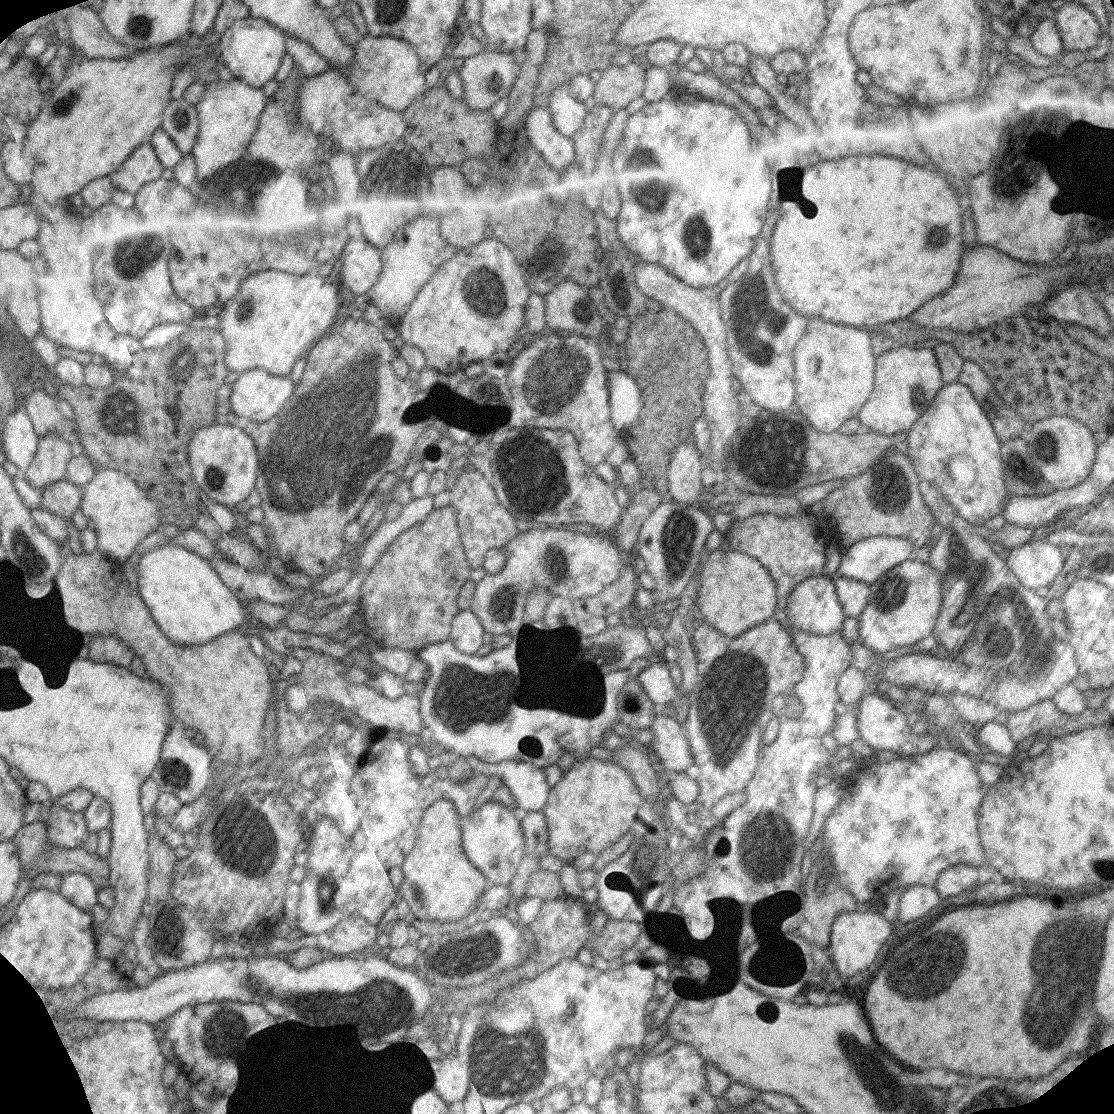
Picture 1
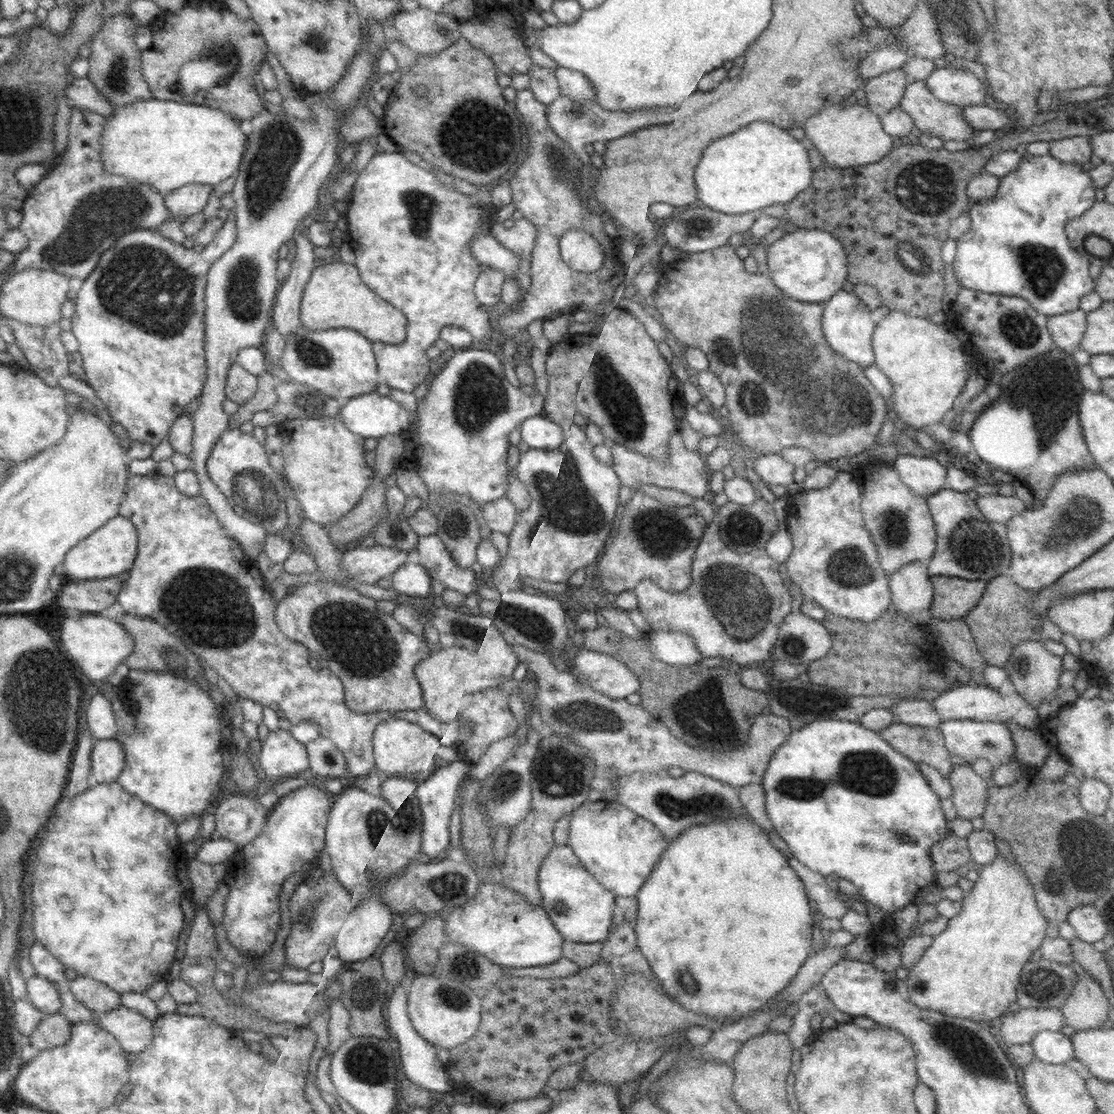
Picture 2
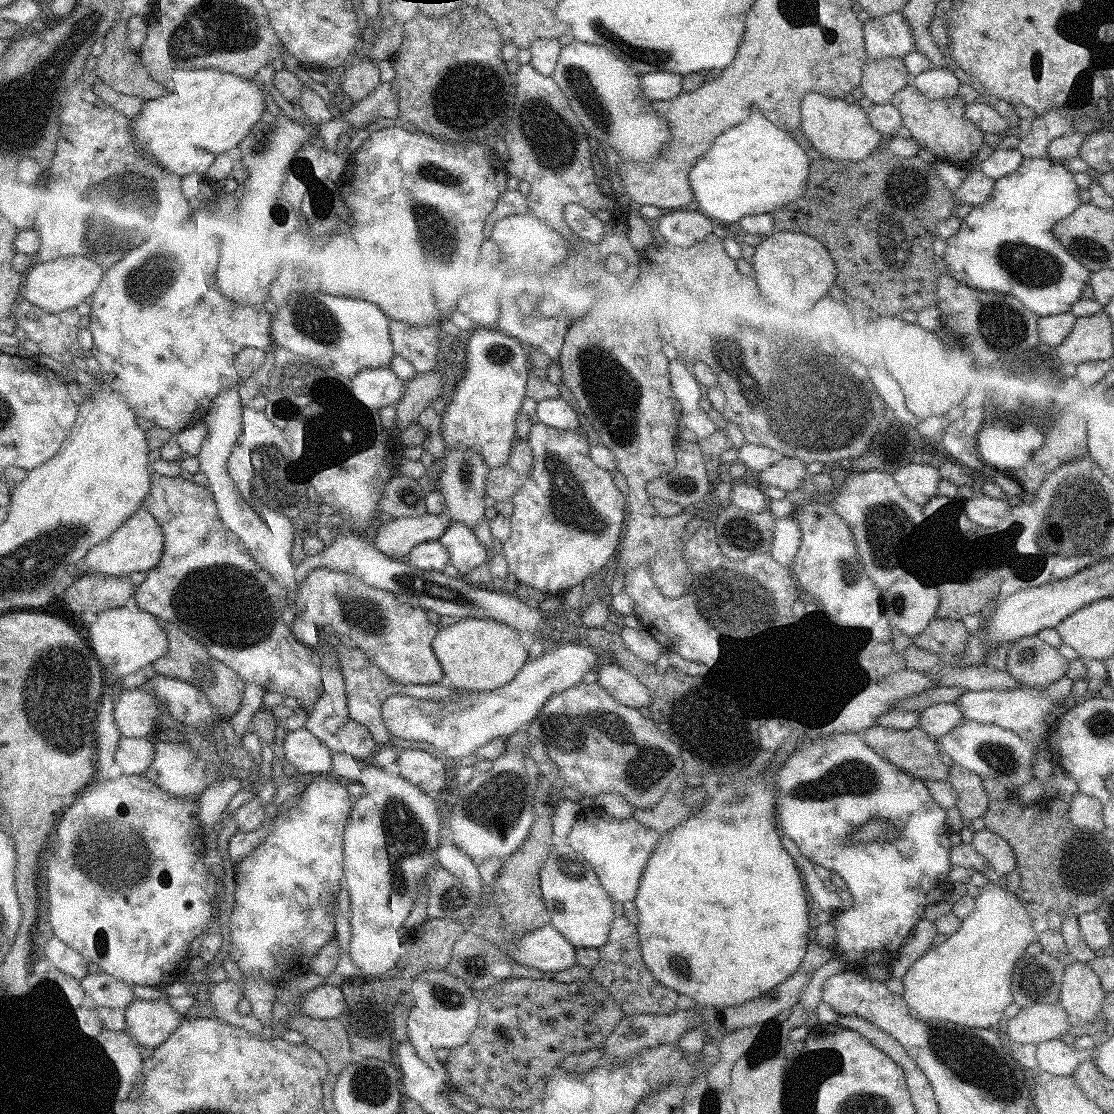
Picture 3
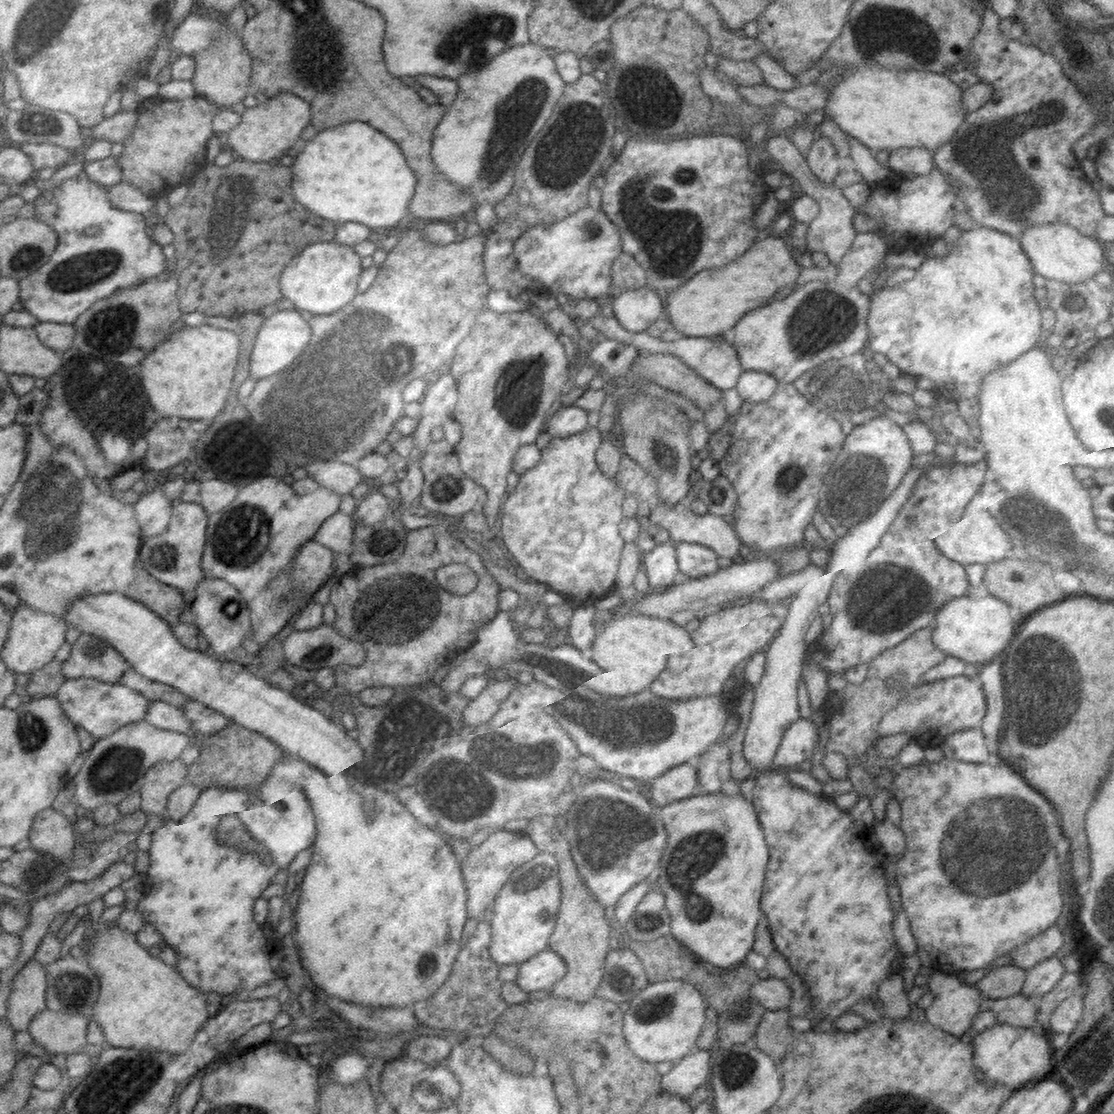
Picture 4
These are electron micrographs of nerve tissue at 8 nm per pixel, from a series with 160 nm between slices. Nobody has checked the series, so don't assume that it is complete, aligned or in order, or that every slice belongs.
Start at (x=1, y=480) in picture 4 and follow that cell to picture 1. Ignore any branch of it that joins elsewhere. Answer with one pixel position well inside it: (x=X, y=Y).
(x=228, y=113)

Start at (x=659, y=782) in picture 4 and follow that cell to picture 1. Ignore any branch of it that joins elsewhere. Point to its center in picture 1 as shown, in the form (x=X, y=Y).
(x=853, y=594)

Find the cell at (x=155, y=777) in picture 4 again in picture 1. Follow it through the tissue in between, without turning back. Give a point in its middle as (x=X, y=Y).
(x=617, y=86)

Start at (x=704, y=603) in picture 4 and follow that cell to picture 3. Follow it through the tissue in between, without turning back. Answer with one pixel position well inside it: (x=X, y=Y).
(x=434, y=591)

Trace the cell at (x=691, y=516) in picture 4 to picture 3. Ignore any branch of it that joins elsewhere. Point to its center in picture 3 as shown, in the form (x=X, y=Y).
(x=399, y=539)

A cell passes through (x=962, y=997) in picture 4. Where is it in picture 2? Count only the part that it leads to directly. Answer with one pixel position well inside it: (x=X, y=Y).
(x=137, y=1032)

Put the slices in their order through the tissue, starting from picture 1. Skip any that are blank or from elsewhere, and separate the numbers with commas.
1, 2, 3, 4

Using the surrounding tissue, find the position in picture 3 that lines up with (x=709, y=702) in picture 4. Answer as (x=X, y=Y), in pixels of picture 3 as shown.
(x=394, y=686)

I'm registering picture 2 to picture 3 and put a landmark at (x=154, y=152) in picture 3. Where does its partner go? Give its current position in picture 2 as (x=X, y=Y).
(x=152, y=156)

